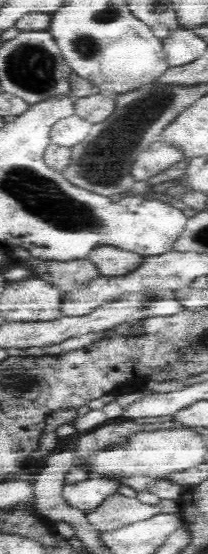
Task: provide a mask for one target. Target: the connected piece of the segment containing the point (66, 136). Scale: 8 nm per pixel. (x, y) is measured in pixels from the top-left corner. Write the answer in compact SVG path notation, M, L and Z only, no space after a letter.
M75 114L65 117L51 127L50 143L65 147L76 146L89 136L92 126L88 120Z

